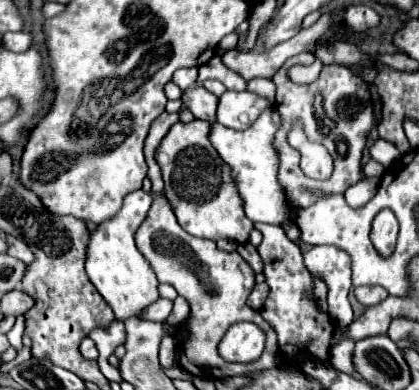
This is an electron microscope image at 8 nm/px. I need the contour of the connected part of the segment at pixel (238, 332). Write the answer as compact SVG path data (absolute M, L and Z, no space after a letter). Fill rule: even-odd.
M235 323L219 343L221 357L227 359L258 358L265 347L265 333L255 323Z

